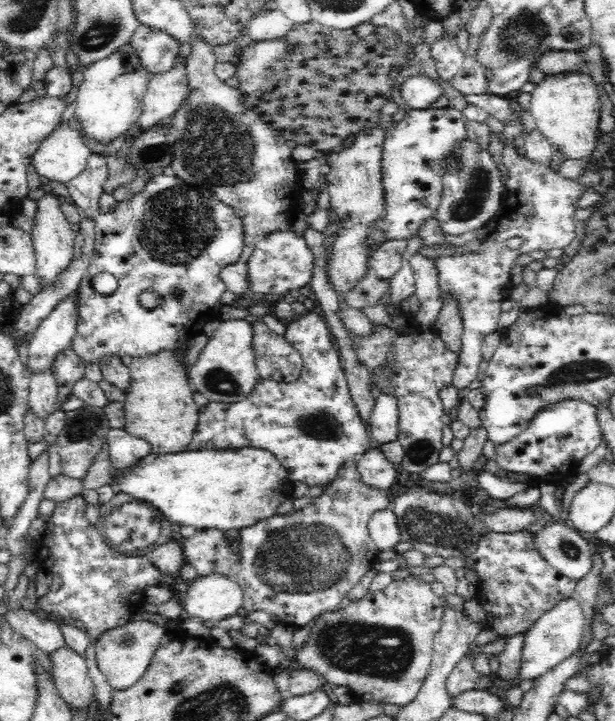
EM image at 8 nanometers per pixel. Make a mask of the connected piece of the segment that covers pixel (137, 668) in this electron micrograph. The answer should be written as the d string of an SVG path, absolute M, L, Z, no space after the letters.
M136 616L122 626L106 630L94 642L98 667L114 691L127 690L142 679L166 631L160 625Z

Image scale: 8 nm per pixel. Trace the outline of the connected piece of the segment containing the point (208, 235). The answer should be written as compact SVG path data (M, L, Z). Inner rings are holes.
M162 174L162 176L154 176L150 178L142 192L134 194L130 200L117 202L116 206L114 206L114 210L112 210L112 212L106 212L106 214L101 212L101 209L98 208L99 204L96 204L96 202L90 206L90 202L88 202L88 180L84 180L82 186L80 186L80 180L76 178L76 180L72 180L70 183L66 184L66 186L70 193L69 201L80 209L82 213L88 212L88 216L90 216L95 223L94 254L92 254L92 260L90 260L90 267L79 284L79 316L77 319L77 332L75 333L74 340L72 340L71 344L71 347L76 351L76 354L78 354L84 362L100 362L104 356L132 356L132 358L144 358L146 356L158 354L158 352L174 350L174 348L178 348L178 346L182 344L182 340L183 344L190 346L190 338L203 334L203 328L208 322L220 320L220 308L223 306L220 302L220 298L222 298L222 294L227 290L226 283L222 281L221 276L219 275L220 271L222 268L225 268L230 264L239 262L245 246L245 227L242 218L238 216L234 208L223 204L210 190L194 187L174 175L167 176L166 174ZM98 272L108 272L116 277L116 280L118 281L116 292L104 295L98 294L98 292L92 288L92 278L94 278ZM144 290L151 290L161 298L161 303L156 305L153 309L148 310L148 312L141 311L137 304L138 296L140 296Z

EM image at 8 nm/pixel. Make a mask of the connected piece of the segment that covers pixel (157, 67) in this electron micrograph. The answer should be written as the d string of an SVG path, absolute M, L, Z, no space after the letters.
M135 25L129 43L134 47L142 66L154 75L174 68L179 56L179 40L168 32L146 25Z

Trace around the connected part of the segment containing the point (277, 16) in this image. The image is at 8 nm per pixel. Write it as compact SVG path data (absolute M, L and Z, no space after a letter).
M279 8L261 11L254 15L245 28L245 32L254 41L274 40L284 37L295 25Z

